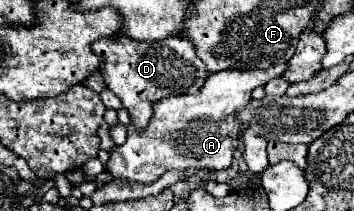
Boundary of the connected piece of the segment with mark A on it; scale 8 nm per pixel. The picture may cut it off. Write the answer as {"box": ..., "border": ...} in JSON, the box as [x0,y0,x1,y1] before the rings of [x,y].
{"box":[105,63,287,183],"border":[[[287,63],[271,65],[265,71],[227,69],[211,73],[207,77],[207,85],[199,93],[175,95],[155,103],[155,115],[151,119],[151,125],[143,133],[129,125],[127,143],[111,151],[111,159],[105,165],[105,169],[115,179],[139,183],[153,183],[165,171],[173,169],[227,169],[233,163],[233,151],[239,147],[241,123],[237,119],[237,111],[249,105],[253,89],[265,87],[271,79],[281,77],[285,69]]]}

